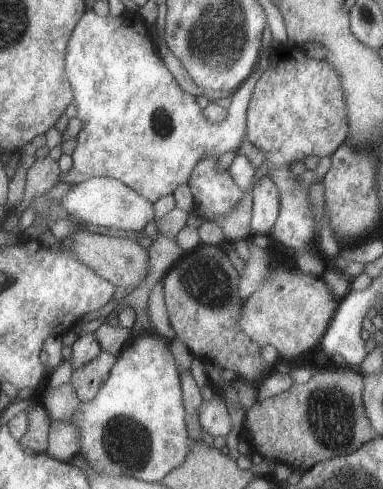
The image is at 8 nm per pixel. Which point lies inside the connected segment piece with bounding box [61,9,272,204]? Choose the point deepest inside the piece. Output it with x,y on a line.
140,127

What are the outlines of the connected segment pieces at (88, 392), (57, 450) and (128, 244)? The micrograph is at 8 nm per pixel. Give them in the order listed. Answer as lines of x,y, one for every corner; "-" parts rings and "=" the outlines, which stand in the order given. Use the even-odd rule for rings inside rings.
102,351
91,363
84,364
84,368
78,368
74,373
74,386
83,402
92,402
96,394
110,376
112,366
116,364
117,356
=
75,419
54,421
49,453
61,461
72,462
82,452
83,438
=
80,230
72,236
74,246
71,248
76,252
76,256
88,265
88,268
93,268
101,277
111,281
116,287
122,288
138,288
147,274
147,263
149,260
149,252
146,248
142,248
137,241
124,238
100,235
91,233
90,230

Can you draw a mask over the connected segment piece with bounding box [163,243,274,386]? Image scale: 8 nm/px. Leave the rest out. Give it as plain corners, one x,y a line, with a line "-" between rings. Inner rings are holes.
201,243
194,250
185,252
176,260
176,264
166,272
163,282
170,324
176,337
186,344
191,354
195,358
203,360
208,366
210,364
221,365
222,368
232,372
236,382
248,382
248,384
260,386
268,373
274,369
274,365
266,362
260,354
261,346
250,340
238,324
240,314
242,314
242,306
244,306
244,298
240,298
240,292
238,292
239,273
230,262
227,253
218,245

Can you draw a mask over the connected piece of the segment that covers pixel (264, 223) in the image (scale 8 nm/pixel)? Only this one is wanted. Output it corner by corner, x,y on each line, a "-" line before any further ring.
262,176
253,185
252,233
268,235
279,215
280,192
270,176

